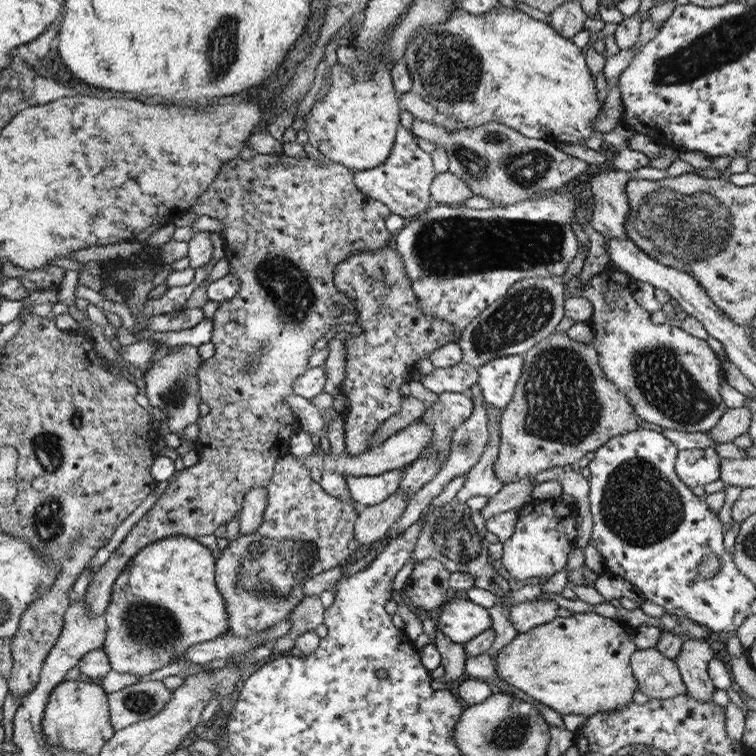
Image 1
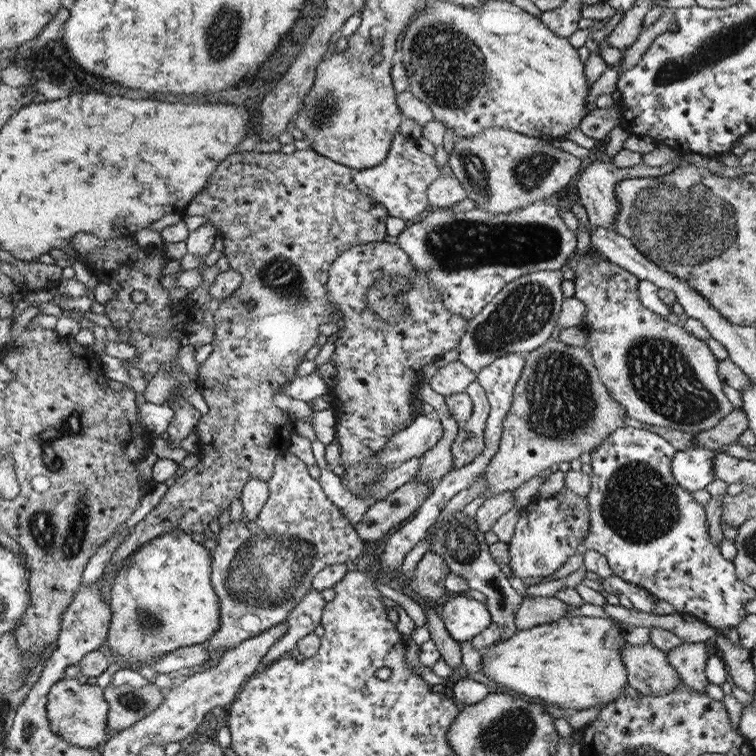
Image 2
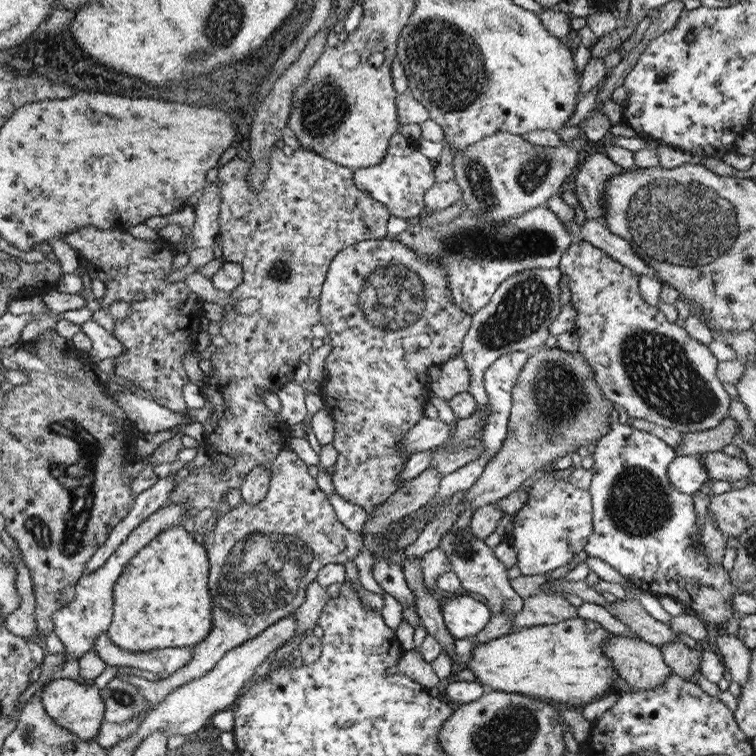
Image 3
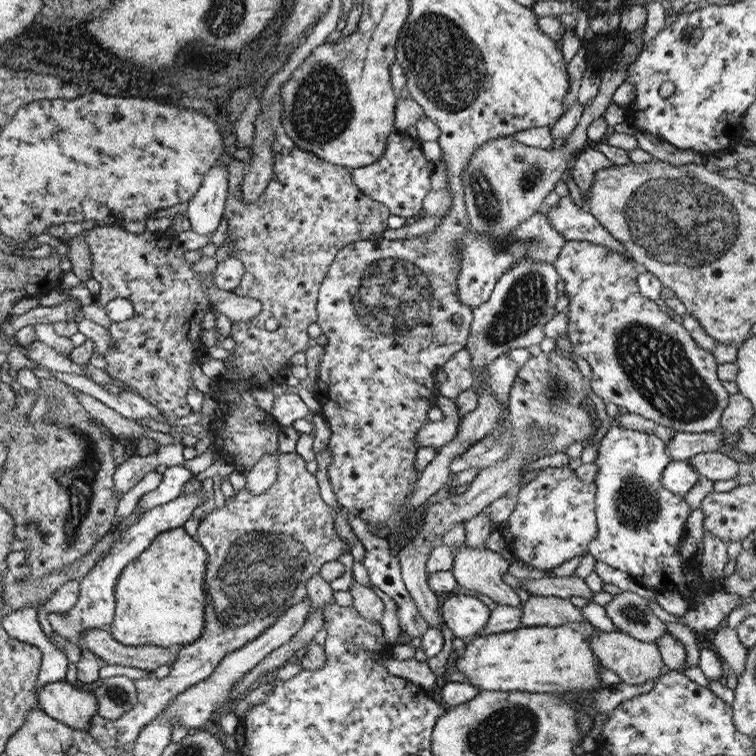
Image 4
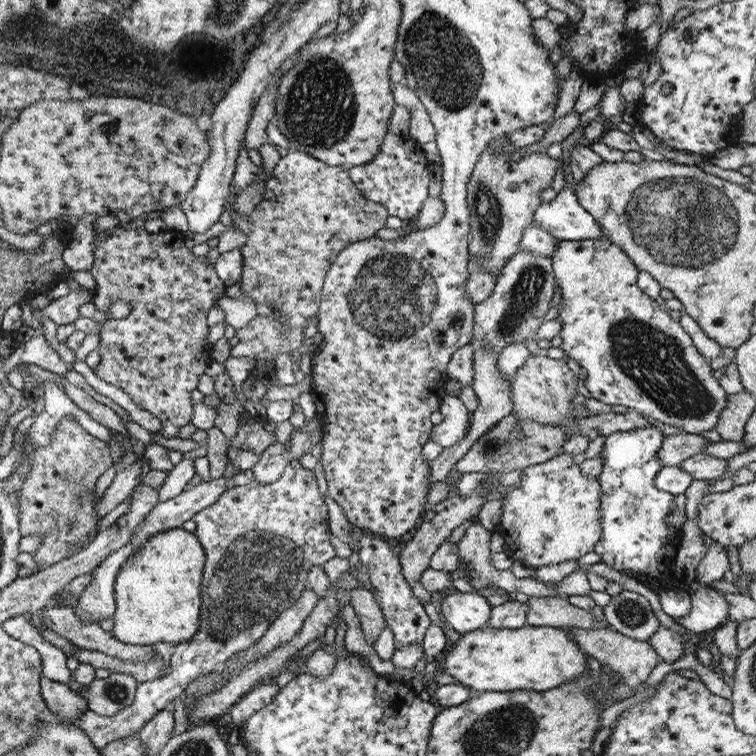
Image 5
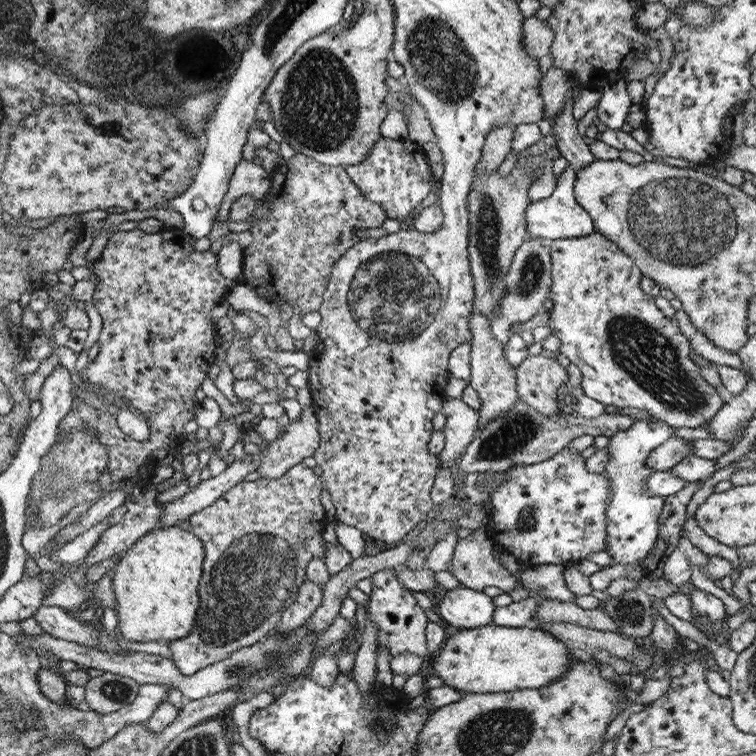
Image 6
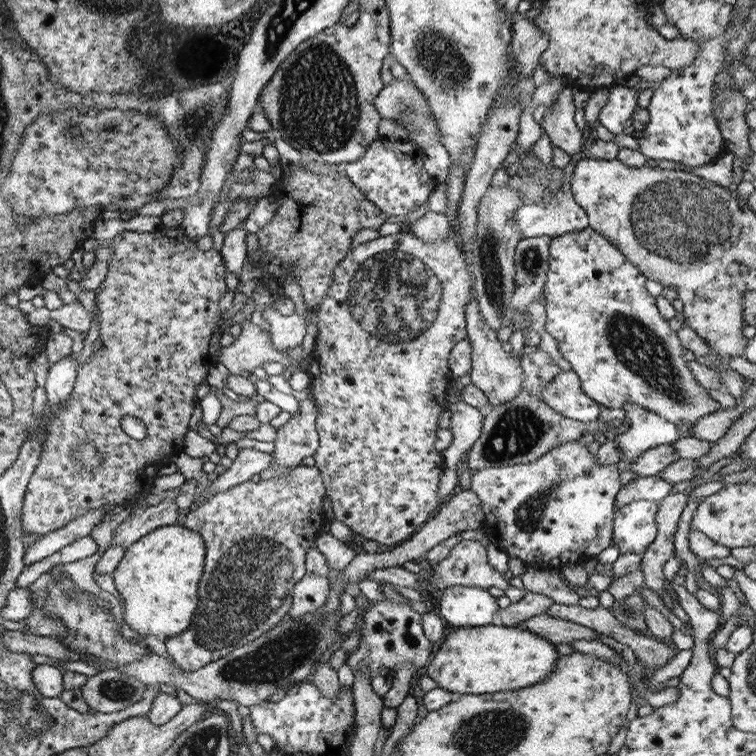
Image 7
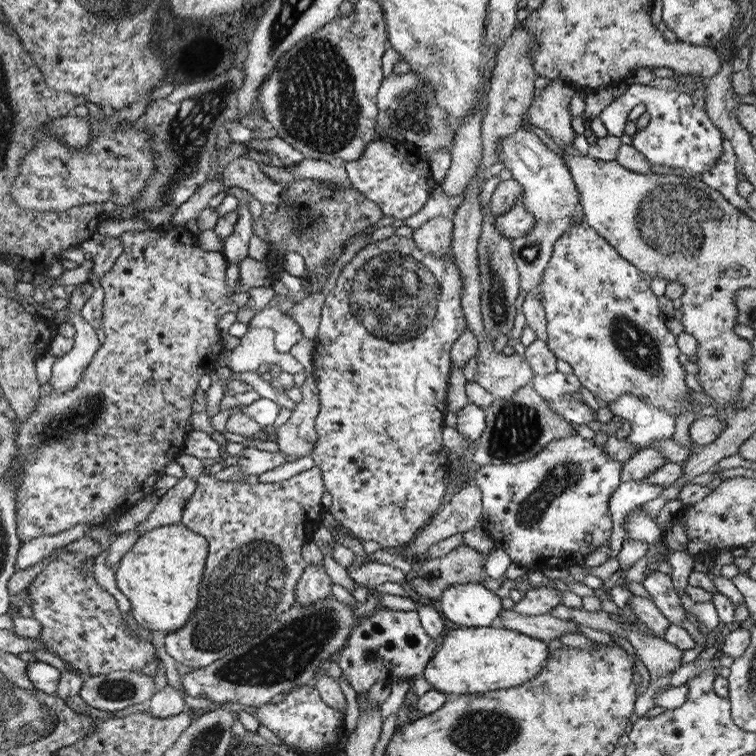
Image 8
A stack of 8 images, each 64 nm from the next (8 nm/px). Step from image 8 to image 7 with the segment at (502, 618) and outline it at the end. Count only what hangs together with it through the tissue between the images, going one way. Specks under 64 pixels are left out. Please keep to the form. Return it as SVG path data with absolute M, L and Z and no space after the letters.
M546 613L523 620L515 627L530 631L556 645L564 643L572 646L572 642L581 639L600 642L600 636L596 636L598 632L595 632L595 630L574 622L552 618L552 616L548 616Z

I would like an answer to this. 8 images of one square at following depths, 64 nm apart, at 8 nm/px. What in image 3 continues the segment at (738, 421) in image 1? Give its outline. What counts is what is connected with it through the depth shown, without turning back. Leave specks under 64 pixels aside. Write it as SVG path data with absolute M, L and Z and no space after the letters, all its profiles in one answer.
M727 416L716 428L710 430L687 432L682 435L681 441L673 447L678 456L722 451L724 446L731 443L736 434L739 422Z

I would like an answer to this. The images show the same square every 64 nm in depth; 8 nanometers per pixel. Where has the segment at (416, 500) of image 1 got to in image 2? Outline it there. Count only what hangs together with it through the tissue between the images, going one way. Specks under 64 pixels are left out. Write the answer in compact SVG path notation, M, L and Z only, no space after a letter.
M476 379L465 390L472 399L472 416L464 423L459 423L458 442L452 444L453 468L449 471L462 468L470 464L484 449L484 431L491 409L485 390Z

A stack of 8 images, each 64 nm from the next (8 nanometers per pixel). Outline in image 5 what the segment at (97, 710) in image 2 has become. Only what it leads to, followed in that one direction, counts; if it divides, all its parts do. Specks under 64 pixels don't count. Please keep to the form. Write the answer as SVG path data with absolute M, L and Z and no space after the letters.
M41 677L41 695L52 714L56 714L62 722L70 722L80 714L86 714L88 701L77 695L67 684Z

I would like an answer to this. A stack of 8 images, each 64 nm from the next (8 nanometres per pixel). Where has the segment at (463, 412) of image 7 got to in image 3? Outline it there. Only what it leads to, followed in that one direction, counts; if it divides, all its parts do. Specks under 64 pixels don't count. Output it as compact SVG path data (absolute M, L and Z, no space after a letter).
M426 416L405 434L399 442L399 451L411 456L415 452L433 451L444 444L450 436L450 426L440 419L432 419Z

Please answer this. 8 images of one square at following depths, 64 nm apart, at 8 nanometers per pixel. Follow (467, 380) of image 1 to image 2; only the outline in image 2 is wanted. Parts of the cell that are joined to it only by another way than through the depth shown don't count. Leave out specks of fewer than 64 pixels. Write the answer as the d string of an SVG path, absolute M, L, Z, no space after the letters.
M459 359L448 363L443 368L438 368L438 372L427 382L430 388L438 394L446 397L450 394L464 392L470 383L477 379L477 374L469 370Z

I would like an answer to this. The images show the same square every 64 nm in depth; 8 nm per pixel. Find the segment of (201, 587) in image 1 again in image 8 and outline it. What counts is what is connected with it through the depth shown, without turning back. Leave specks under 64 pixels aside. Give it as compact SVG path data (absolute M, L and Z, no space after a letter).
M181 522L161 526L139 536L136 544L124 554L115 567L116 585L131 603L132 617L140 626L160 635L178 632L190 619L199 602L200 583L208 554L208 541Z

